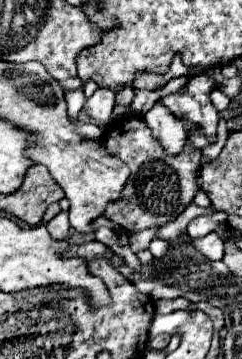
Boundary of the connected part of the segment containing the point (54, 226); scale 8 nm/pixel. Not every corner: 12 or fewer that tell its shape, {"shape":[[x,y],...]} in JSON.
{"shape":[[58,213],[46,223],[54,239],[66,239],[70,231],[68,213]]}

